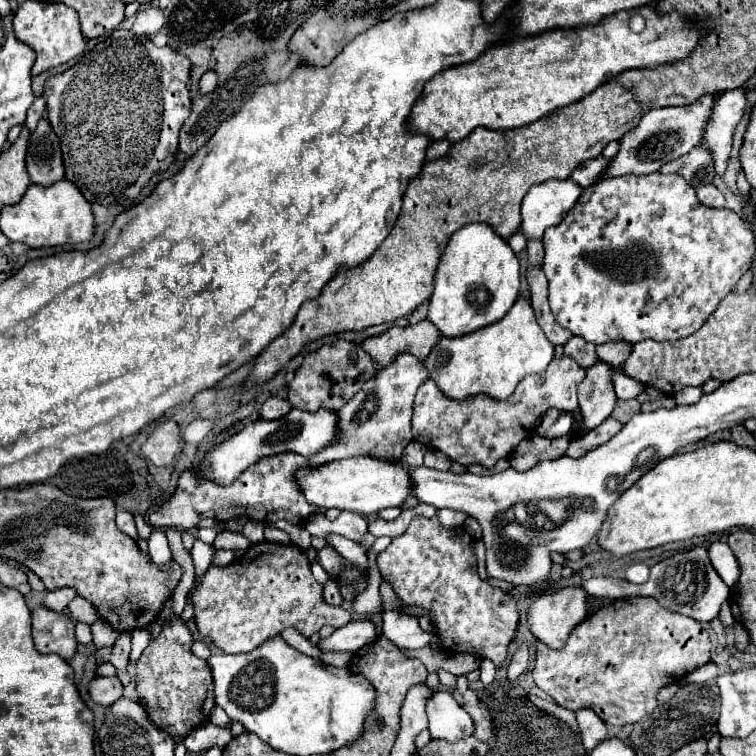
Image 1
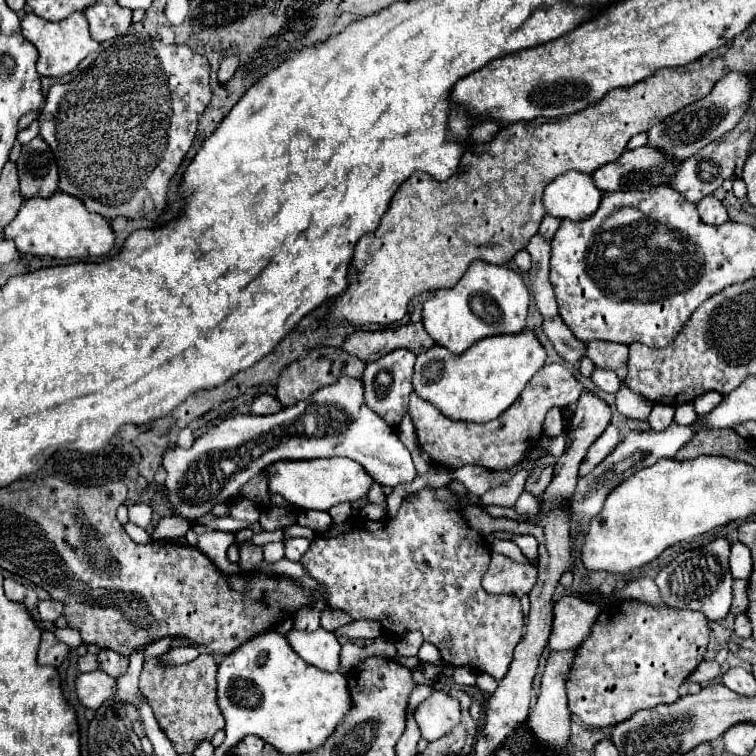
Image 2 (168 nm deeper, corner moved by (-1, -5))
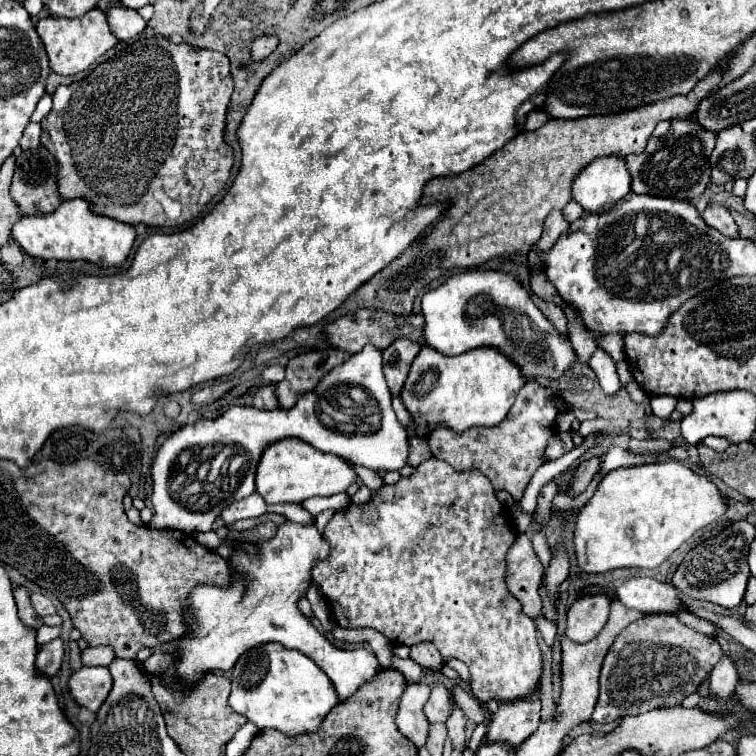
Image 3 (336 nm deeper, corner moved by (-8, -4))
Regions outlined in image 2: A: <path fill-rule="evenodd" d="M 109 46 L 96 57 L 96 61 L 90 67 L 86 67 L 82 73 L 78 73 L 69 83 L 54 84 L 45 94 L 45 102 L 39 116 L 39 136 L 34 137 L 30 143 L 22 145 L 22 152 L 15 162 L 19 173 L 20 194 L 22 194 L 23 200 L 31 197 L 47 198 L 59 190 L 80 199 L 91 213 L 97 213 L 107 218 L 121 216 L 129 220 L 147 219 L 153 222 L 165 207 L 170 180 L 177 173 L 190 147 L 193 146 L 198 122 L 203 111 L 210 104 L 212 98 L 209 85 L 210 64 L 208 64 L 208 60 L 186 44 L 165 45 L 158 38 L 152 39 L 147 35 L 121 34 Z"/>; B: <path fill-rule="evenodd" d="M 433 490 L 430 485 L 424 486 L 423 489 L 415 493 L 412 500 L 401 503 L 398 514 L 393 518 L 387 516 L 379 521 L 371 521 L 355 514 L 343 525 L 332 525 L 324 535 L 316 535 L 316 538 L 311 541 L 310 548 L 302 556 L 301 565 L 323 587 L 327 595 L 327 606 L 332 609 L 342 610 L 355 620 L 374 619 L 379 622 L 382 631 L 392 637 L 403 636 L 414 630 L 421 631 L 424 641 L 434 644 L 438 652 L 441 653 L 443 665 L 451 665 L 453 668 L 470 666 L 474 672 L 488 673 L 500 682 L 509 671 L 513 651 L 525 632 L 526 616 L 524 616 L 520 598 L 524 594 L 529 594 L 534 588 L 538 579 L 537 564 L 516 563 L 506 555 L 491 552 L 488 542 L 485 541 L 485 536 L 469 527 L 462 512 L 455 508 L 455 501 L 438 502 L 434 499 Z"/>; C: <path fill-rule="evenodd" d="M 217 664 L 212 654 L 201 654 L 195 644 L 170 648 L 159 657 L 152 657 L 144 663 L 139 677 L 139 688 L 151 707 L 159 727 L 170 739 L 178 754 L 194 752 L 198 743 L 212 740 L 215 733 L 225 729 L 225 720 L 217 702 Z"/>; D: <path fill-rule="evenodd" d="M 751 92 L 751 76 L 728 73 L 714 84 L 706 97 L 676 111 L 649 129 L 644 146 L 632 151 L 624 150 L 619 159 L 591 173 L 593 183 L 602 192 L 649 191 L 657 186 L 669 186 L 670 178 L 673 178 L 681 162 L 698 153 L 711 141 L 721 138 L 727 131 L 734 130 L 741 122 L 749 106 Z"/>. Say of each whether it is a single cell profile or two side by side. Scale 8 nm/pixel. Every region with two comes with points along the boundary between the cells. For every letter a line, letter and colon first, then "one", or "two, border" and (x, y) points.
A: two, border (39, 135), (53, 153), (58, 169), (59, 189)
B: two, border (491, 552), (481, 585), (490, 593), (513, 593), (519, 598)
C: two, border (200, 655), (181, 664), (169, 665), (165, 664), (159, 656)
D: two, border (644, 145), (651, 146), (667, 157), (680, 162)

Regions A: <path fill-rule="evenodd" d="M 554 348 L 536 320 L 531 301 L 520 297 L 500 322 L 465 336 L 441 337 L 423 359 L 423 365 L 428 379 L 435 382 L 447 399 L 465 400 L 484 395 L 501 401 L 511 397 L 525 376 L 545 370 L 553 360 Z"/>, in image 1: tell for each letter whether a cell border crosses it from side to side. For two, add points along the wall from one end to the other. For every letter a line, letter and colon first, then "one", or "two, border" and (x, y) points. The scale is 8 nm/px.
A: one

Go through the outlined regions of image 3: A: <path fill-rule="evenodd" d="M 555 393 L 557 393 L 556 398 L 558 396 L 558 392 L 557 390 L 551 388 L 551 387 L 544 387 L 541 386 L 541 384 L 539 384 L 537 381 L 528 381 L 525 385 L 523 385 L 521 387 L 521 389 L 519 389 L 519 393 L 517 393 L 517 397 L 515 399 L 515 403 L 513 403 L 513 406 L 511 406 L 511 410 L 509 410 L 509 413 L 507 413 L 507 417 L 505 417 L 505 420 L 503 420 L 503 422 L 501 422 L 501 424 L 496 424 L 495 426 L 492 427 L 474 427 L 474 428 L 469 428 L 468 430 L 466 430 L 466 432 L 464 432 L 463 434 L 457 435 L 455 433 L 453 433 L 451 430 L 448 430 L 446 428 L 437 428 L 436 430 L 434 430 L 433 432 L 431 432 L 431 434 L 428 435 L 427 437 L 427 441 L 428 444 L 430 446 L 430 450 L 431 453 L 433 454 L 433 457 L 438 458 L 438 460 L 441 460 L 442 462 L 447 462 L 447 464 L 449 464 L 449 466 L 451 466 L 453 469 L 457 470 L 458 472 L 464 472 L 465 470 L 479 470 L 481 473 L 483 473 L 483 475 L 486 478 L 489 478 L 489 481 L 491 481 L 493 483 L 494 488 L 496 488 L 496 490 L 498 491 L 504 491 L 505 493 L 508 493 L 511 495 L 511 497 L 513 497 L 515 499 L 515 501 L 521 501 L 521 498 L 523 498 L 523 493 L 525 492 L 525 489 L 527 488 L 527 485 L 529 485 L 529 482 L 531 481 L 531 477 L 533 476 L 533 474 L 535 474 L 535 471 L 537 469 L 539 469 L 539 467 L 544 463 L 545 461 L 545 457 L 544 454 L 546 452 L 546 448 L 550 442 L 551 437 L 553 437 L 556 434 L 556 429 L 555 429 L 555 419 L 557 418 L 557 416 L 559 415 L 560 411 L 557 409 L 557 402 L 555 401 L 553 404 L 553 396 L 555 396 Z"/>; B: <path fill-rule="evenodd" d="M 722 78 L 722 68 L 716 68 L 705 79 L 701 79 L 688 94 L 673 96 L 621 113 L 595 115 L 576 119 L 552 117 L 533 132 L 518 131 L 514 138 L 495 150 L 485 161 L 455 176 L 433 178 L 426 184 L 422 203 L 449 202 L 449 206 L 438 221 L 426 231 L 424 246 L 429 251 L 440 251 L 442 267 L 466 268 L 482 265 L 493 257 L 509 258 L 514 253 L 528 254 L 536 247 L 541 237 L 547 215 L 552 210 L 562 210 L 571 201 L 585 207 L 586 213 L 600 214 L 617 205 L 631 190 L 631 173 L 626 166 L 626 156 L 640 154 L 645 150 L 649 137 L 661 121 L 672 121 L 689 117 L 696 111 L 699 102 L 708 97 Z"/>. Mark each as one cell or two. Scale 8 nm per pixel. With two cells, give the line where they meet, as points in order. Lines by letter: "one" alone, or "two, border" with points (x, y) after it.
A: one
B: two, border (626, 155), (613, 154), (596, 157), (588, 163), (572, 180), (570, 187), (572, 200)

